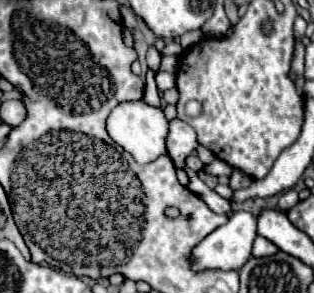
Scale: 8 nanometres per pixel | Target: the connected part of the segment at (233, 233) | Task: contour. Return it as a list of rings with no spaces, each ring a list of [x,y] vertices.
[[[236,211],[226,225],[220,225],[210,235],[206,235],[190,253],[190,267],[196,273],[220,269],[220,271],[238,271],[248,259],[252,251],[252,243],[256,239],[256,217],[248,211]]]

